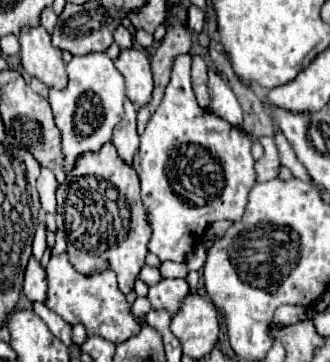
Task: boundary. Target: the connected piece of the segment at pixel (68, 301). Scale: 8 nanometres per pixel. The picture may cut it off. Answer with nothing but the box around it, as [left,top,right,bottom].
[45,253,141,343]

